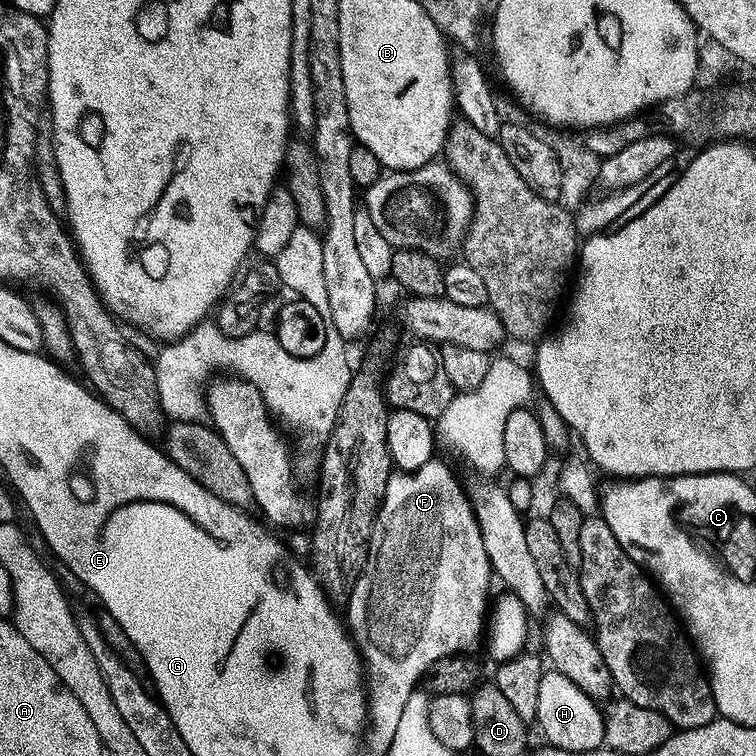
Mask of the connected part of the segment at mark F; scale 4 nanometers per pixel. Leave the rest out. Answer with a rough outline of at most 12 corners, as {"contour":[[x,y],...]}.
{"contour":[[440,458],[393,471],[349,593],[366,698],[481,639],[492,563]]}

